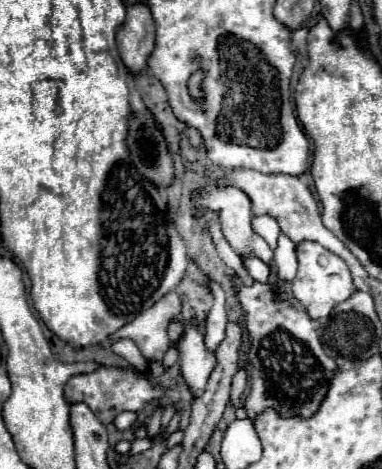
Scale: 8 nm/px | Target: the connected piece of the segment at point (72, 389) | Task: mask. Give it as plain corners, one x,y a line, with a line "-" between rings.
104,367
94,373
70,377
64,391
68,403
84,401
102,423
110,423
122,411
142,411
150,399
158,399
164,393
160,387
152,387
148,379
138,377
134,371
118,371
118,369
104,369

